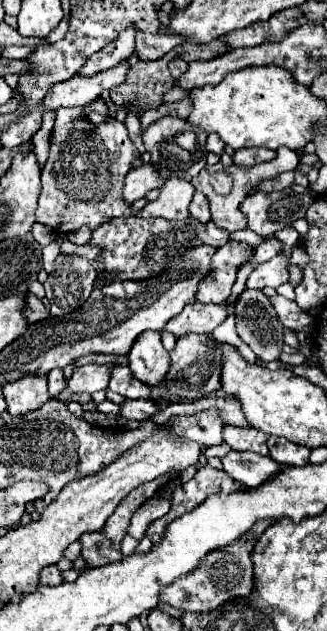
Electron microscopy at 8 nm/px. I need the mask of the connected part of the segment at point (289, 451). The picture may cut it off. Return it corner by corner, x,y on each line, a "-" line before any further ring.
268,437
268,449
270,449
270,457
276,459
280,465
302,465
308,463
310,457
310,449
290,443
288,439
282,437

